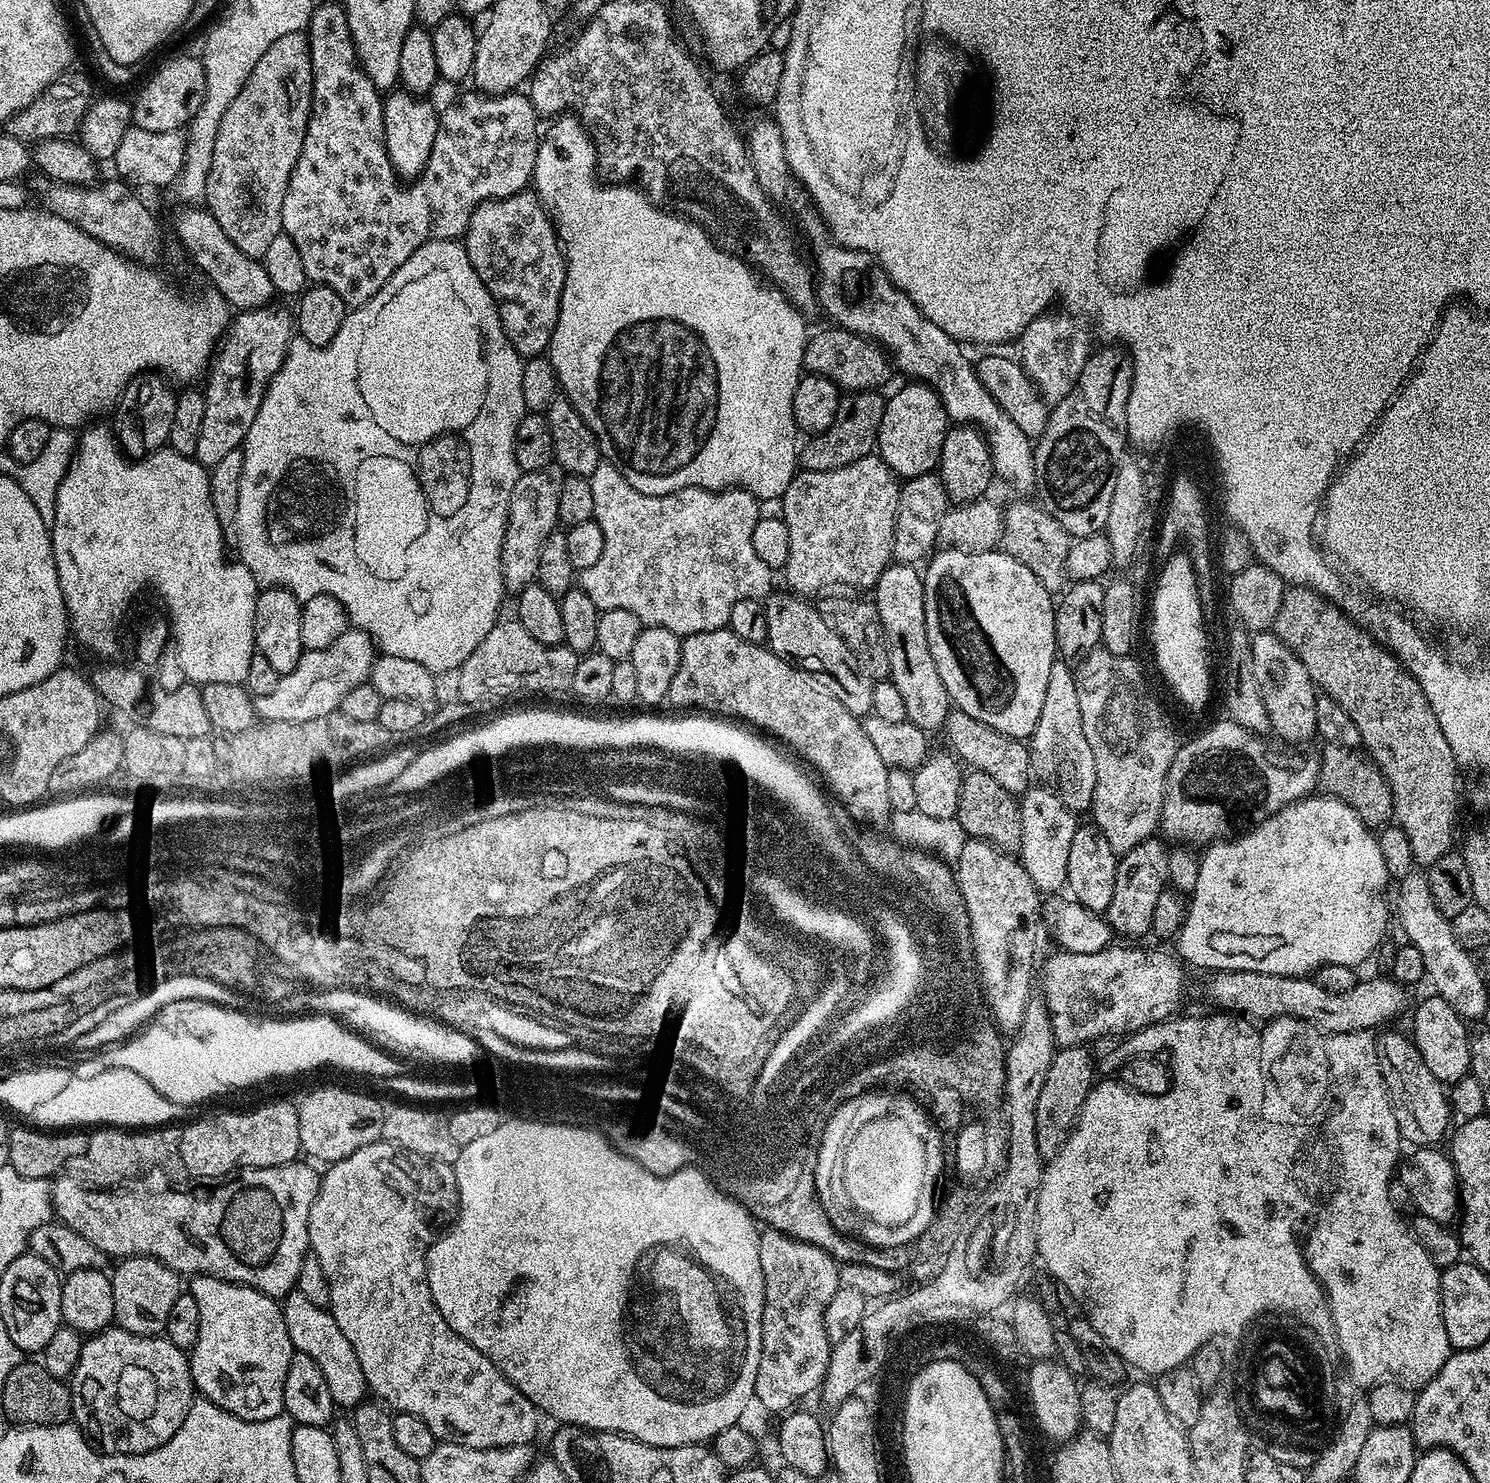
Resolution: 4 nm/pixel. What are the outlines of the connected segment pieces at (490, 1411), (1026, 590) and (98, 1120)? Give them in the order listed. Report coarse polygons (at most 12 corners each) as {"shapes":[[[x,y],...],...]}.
{"shapes":[[[329,1163],[311,1255],[369,1389],[437,1441],[532,1444],[537,1408],[428,1285],[432,1176]],[[1001,550],[933,551],[940,620],[996,732],[1031,737],[1053,593]],[[101,1067],[40,1108],[39,1127],[147,1130],[175,1102],[141,1074]]]}

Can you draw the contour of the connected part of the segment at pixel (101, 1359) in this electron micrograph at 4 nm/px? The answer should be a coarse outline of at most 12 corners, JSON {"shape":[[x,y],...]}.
{"shape":[[119,1326],[85,1339],[75,1423],[149,1452],[197,1395],[189,1353]]}

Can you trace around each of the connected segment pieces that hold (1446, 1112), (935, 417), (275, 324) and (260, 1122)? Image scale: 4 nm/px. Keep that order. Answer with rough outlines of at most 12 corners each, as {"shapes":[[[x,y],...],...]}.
{"shapes":[[[1394,1032],[1377,1056],[1412,1146],[1439,1145],[1454,1113],[1416,1043]],[[908,382],[878,416],[878,455],[897,477],[939,465],[950,421]],[[277,306],[245,308],[223,329],[212,396],[260,411],[270,370],[294,339]],[[297,1105],[220,1112],[180,1128],[196,1176],[291,1164]]]}

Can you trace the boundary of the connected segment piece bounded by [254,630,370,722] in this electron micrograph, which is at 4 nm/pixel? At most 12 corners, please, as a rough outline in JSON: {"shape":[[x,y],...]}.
{"shape":[[364,632],[305,650],[257,717],[310,722],[368,679]]}

